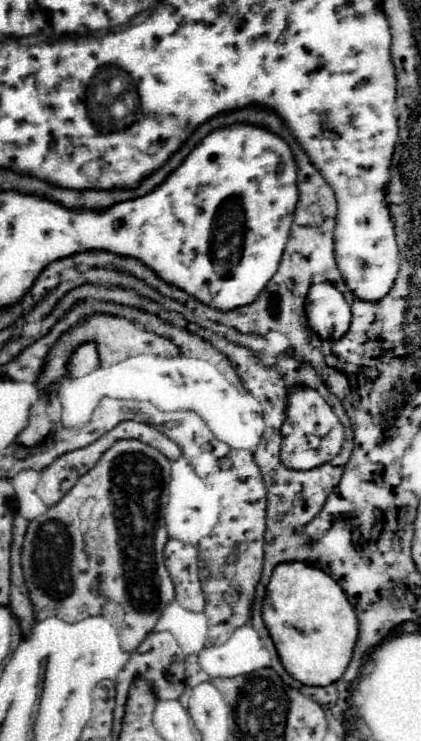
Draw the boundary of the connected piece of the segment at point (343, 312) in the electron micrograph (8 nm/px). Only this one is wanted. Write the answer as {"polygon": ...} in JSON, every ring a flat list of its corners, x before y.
{"polygon":[[329,282,311,284,305,304,309,328,323,340,337,340,349,330,349,304]]}

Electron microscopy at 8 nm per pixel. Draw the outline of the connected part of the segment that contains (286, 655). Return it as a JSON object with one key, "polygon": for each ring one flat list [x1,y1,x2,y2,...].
{"polygon":[[305,562,279,564,273,570,271,582,267,584,267,596,263,600,263,622,275,642,283,668,289,672,289,676,293,676,301,684,329,686,337,682,347,670,353,646,357,642,357,618,341,586,329,574,323,574,321,568]]}

